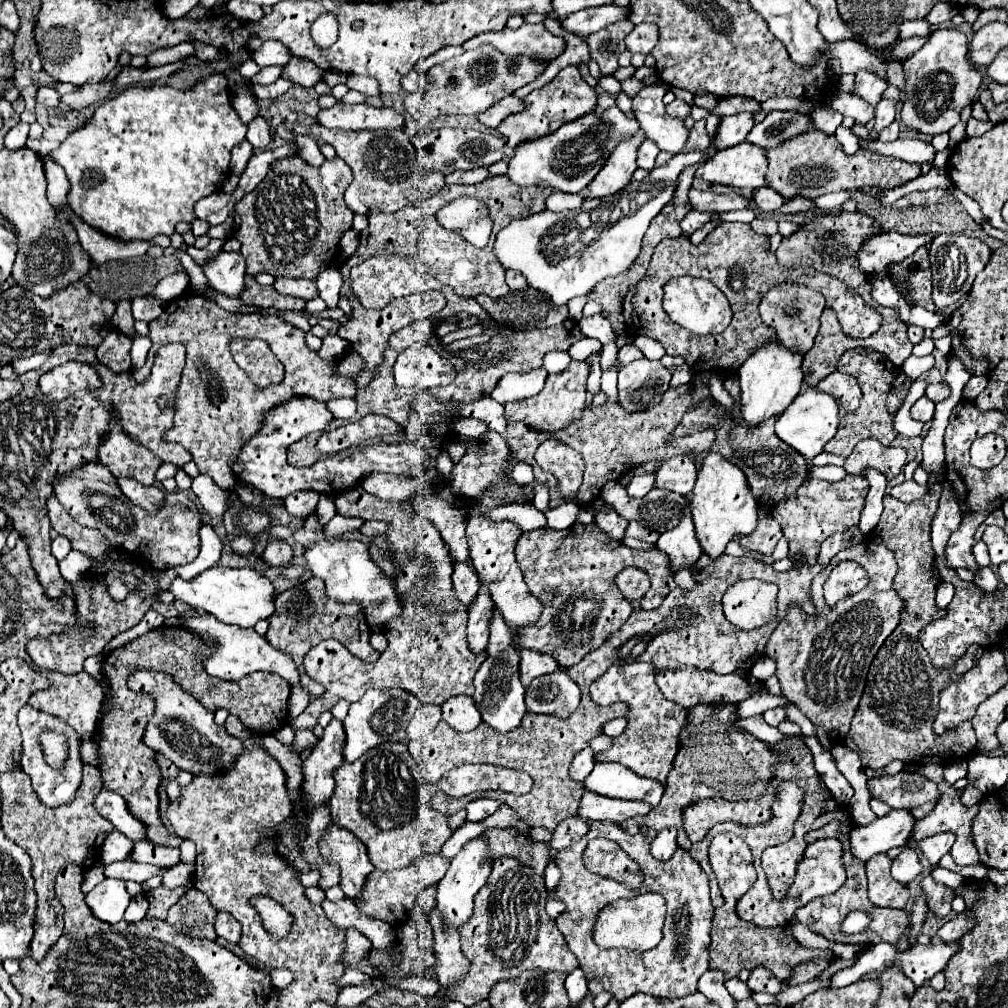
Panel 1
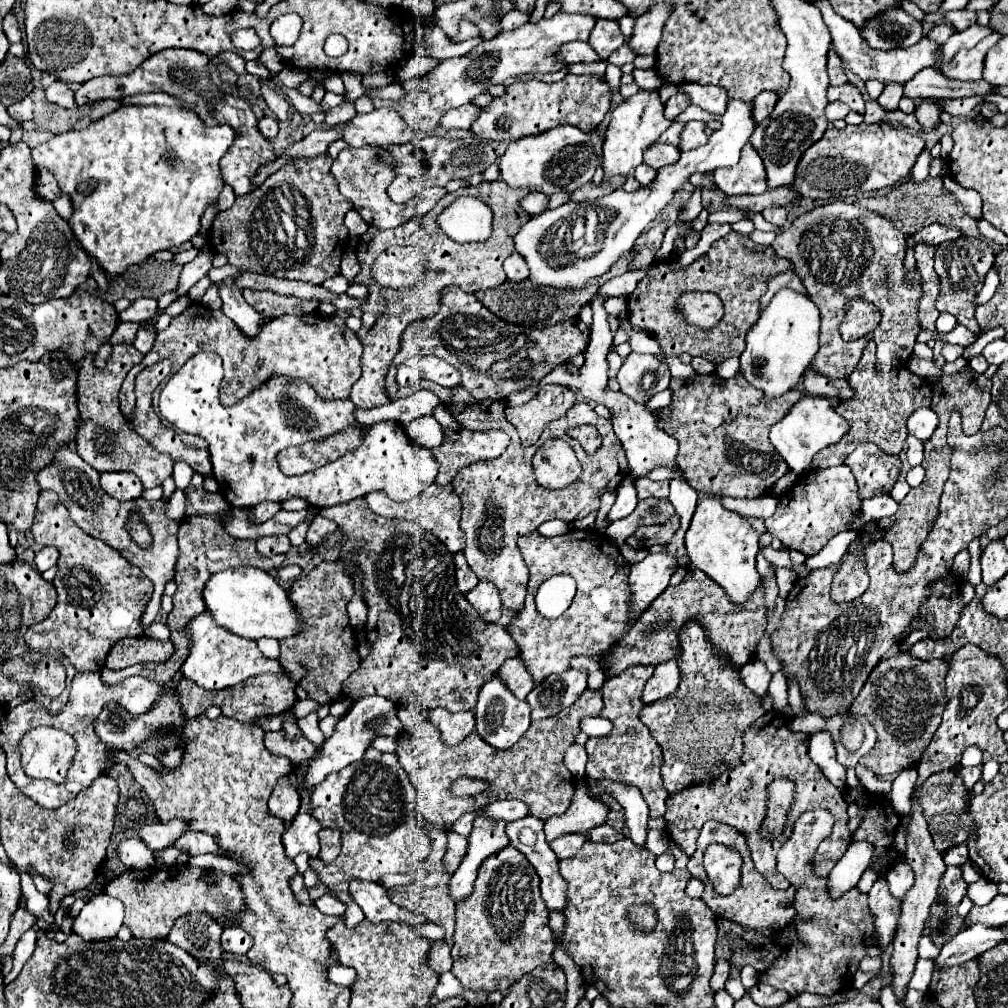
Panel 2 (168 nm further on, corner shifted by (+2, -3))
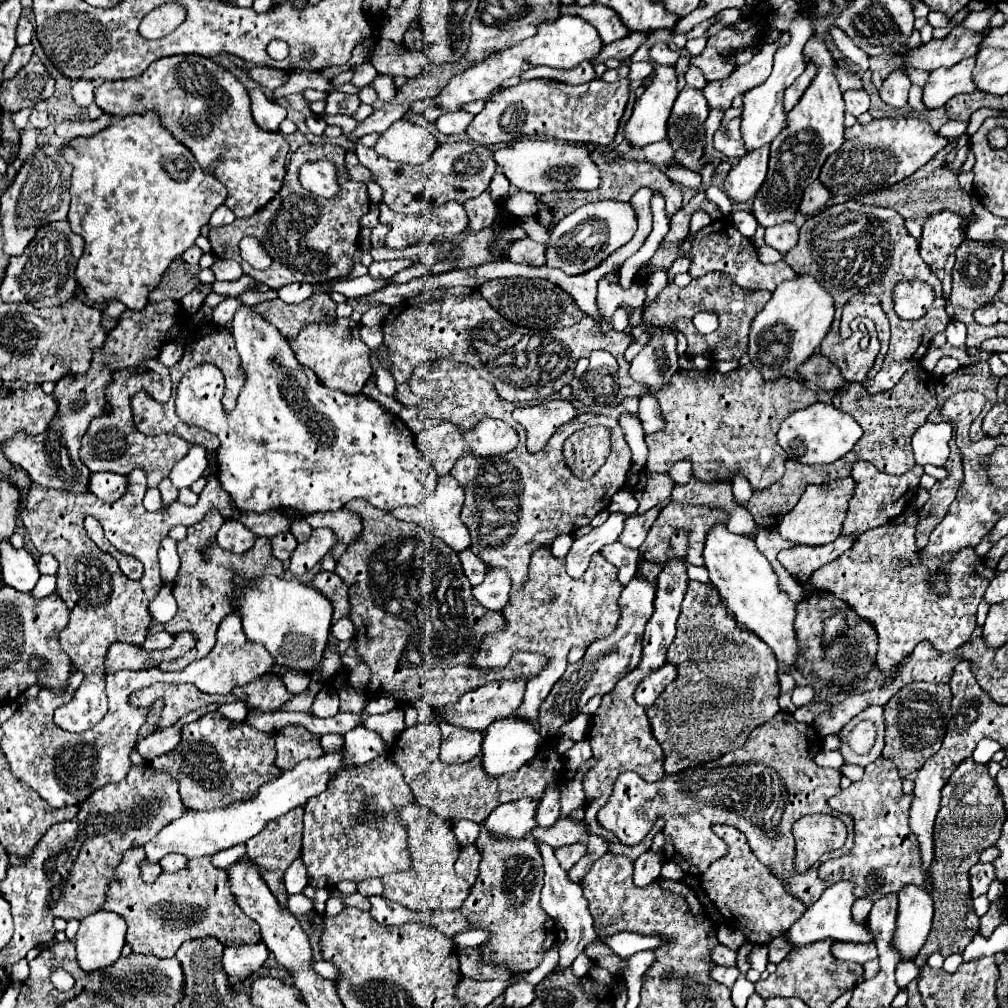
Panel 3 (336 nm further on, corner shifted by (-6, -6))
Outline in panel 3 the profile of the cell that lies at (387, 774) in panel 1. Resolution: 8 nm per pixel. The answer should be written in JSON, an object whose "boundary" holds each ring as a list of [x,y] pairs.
{"boundary":[[[388,753],[370,763],[342,769],[324,793],[308,799],[304,805],[302,861],[308,869],[308,883],[328,889],[344,879],[360,883],[370,877],[406,871],[412,855],[398,811],[414,801],[412,789],[404,783],[400,769]]]}

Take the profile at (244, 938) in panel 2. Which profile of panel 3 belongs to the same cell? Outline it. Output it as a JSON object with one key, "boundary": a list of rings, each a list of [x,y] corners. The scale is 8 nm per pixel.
{"boundary":[[[262,941],[244,947],[226,947],[222,967],[228,973],[230,983],[236,985],[244,977],[252,975],[268,959],[268,953],[270,951],[268,947],[264,947]]]}

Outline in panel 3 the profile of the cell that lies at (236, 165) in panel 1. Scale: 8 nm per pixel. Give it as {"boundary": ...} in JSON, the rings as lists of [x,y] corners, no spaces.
{"boundary":[[[102,115],[98,121],[82,121],[82,123],[72,123],[72,121],[64,121],[56,127],[56,135],[62,141],[70,141],[74,137],[88,137],[94,135],[98,131],[102,131],[104,127],[108,127],[112,123],[112,115]]]}

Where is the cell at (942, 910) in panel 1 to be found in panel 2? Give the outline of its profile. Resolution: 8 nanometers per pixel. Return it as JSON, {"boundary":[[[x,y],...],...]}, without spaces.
{"boundary":[[[948,866],[944,880],[940,882],[940,892],[944,892],[944,896],[948,896],[948,908],[952,908],[952,910],[958,908],[958,904],[966,896],[966,888],[968,888],[968,884],[962,878],[960,866]]]}

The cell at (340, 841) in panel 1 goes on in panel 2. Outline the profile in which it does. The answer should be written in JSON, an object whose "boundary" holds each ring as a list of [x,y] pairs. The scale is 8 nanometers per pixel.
{"boundary":[[[352,880],[350,894],[354,896],[356,904],[362,908],[364,916],[378,924],[378,922],[404,922],[404,924],[426,924],[428,918],[422,914],[412,914],[396,904],[392,904],[386,896],[386,890],[376,882],[366,880]]]}

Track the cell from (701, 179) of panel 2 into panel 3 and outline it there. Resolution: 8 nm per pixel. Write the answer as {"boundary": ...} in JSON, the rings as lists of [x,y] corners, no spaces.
{"boundary":[[[672,165],[668,167],[668,173],[666,173],[674,183],[680,183],[684,187],[690,187],[690,189],[700,189],[700,175],[696,171],[690,171],[690,169],[684,169],[680,165]]]}

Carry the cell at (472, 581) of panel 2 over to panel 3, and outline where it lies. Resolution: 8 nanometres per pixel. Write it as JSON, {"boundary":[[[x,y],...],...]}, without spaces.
{"boundary":[[[466,549],[466,551],[462,551],[460,555],[460,561],[462,561],[462,569],[464,569],[464,575],[470,579],[470,583],[472,583],[472,587],[476,587],[476,585],[480,585],[482,581],[484,581],[484,575],[486,575],[486,571],[488,571],[488,567],[470,551],[470,549]]]}

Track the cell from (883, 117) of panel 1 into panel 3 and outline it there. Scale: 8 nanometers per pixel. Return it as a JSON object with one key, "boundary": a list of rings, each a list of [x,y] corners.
{"boundary":[[[892,71],[882,87],[880,87],[880,97],[884,103],[896,107],[896,109],[904,109],[908,107],[908,89],[910,89],[910,79],[904,71]]]}

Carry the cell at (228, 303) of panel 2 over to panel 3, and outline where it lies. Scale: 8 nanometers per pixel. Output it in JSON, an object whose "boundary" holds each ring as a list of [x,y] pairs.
{"boundary":[[[242,305],[236,311],[232,333],[242,369],[246,371],[246,385],[238,395],[236,407],[230,413],[224,411],[222,371],[214,363],[200,363],[192,367],[192,371],[188,371],[178,383],[176,415],[184,423],[202,427],[220,439],[220,449],[216,455],[218,481],[222,489],[230,493],[236,509],[256,513],[280,509],[308,515],[316,511],[338,511],[350,499],[364,499],[380,509],[390,511],[402,505],[416,505],[432,495],[438,475],[416,447],[414,433],[404,427],[398,415],[384,411],[376,401],[370,401],[364,395],[346,395],[324,387],[310,369],[302,367],[294,359],[294,353],[280,331],[276,331],[276,327],[272,327],[262,315],[256,315],[256,311],[250,307]]]}

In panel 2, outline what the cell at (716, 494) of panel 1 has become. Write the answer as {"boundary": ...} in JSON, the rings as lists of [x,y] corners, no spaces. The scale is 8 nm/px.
{"boundary":[[[716,498],[698,500],[684,540],[690,562],[710,576],[718,586],[722,586],[732,604],[746,604],[750,594],[760,588],[760,574],[756,570],[758,534],[742,516],[722,508]]]}

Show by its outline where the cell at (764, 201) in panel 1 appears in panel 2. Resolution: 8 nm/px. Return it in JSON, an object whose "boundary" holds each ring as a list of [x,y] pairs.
{"boundary":[[[768,208],[762,212],[762,216],[770,224],[776,224],[778,228],[782,228],[786,224],[786,208]]]}

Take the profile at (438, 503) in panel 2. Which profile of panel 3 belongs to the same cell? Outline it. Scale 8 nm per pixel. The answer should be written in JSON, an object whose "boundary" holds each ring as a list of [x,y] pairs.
{"boundary":[[[444,475],[444,477],[438,479],[436,491],[428,499],[424,499],[420,505],[416,505],[416,507],[396,507],[390,513],[396,519],[400,519],[400,521],[412,521],[412,523],[422,525],[432,535],[436,535],[444,543],[448,543],[456,553],[460,553],[460,551],[464,551],[464,549],[470,547],[470,533],[468,533],[466,525],[460,521],[462,503],[464,503],[464,491],[462,491],[462,487],[458,485],[458,481],[452,475]]]}

